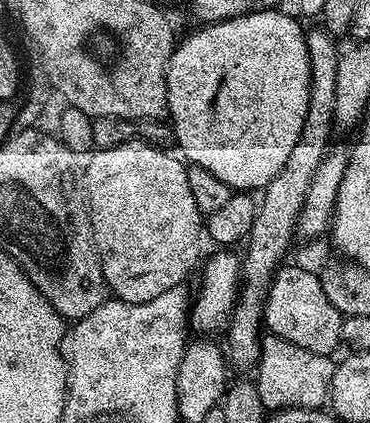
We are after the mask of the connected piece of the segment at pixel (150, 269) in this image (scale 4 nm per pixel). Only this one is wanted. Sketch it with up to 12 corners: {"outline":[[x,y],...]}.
{"outline":[[147,142],[89,155],[109,293],[144,304],[199,265],[187,163]]}

